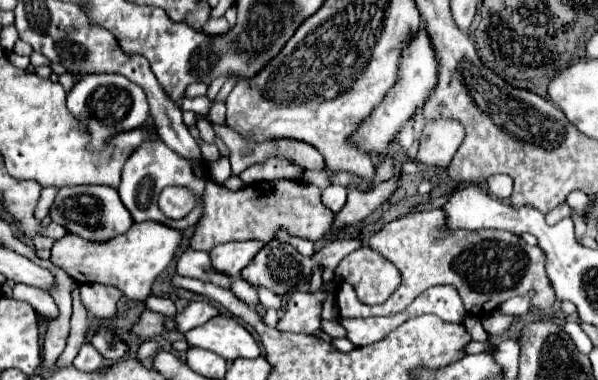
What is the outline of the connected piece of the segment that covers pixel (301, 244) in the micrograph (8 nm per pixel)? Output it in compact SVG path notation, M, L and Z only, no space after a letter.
M278 230L278 234L274 234L274 238L282 238L284 242L290 242L290 246L294 246L300 254L306 254L306 256L314 254L314 242L306 240L302 236L292 236L292 234L284 232L284 230Z

